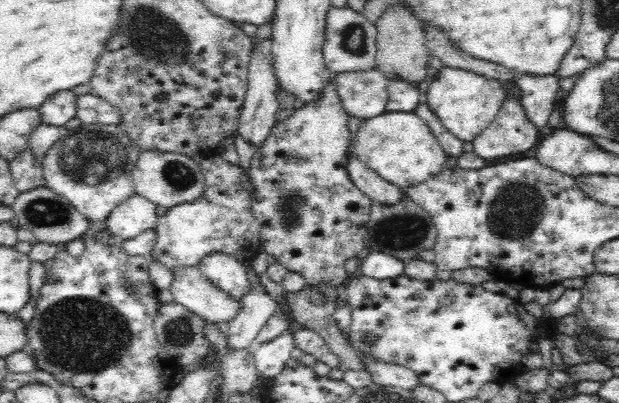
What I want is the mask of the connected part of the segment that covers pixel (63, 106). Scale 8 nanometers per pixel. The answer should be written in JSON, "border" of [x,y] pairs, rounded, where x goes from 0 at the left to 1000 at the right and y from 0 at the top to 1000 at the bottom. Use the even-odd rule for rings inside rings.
{"border":[[[97,226],[74,246],[60,270],[66,288],[66,308],[100,315],[124,290],[124,238],[116,226]]]}

